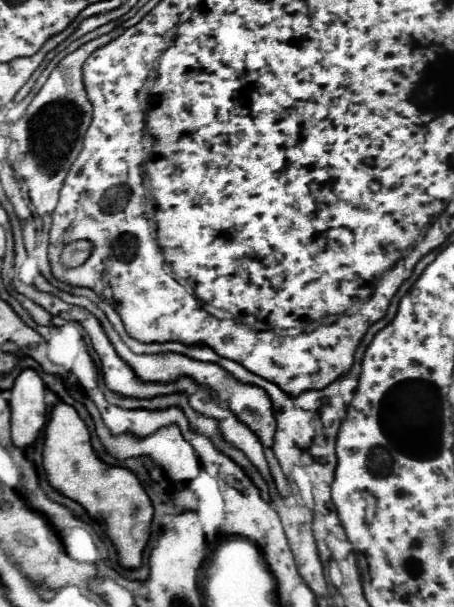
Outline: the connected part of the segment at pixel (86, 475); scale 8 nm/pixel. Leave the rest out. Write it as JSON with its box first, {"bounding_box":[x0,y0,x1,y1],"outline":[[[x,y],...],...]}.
{"bounding_box":[43,403,153,569],"outline":[[[57,403],[45,427],[43,467],[47,481],[61,495],[79,503],[87,513],[97,513],[95,519],[105,525],[105,533],[117,549],[119,565],[125,569],[139,569],[143,563],[143,549],[151,535],[153,505],[141,487],[139,479],[125,467],[109,467],[97,459],[91,449],[89,429],[77,411],[67,403]]]}

